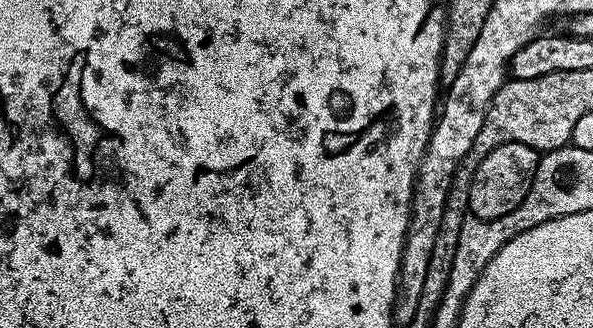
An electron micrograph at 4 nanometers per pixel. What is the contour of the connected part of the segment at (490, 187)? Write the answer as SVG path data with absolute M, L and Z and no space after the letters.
M509 141L489 152L473 173L469 188L471 216L481 221L495 221L518 209L520 203L530 194L531 185L538 173L539 150L519 141Z

